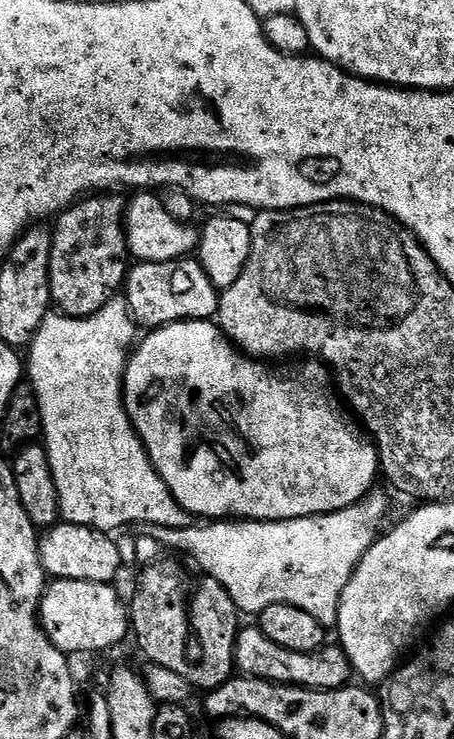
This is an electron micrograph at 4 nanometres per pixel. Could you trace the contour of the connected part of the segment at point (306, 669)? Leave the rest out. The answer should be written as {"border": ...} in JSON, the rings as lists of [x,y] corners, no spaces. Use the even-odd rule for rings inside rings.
{"border":[[[258,626],[241,627],[236,642],[235,667],[245,677],[257,676],[275,684],[297,684],[300,688],[317,688],[318,690],[334,690],[343,688],[353,679],[354,671],[348,656],[340,646],[325,646],[317,652],[295,652],[278,646],[278,642],[270,642],[266,634]]]}

